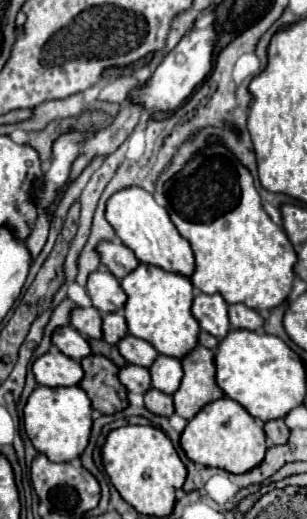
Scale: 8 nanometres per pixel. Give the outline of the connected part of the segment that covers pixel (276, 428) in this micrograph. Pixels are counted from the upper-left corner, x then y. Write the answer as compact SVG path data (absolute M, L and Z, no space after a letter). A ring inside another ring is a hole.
M282 419L276 421L268 421L264 425L266 437L268 437L268 445L286 445L288 437L290 437L290 429L286 427L286 423Z

